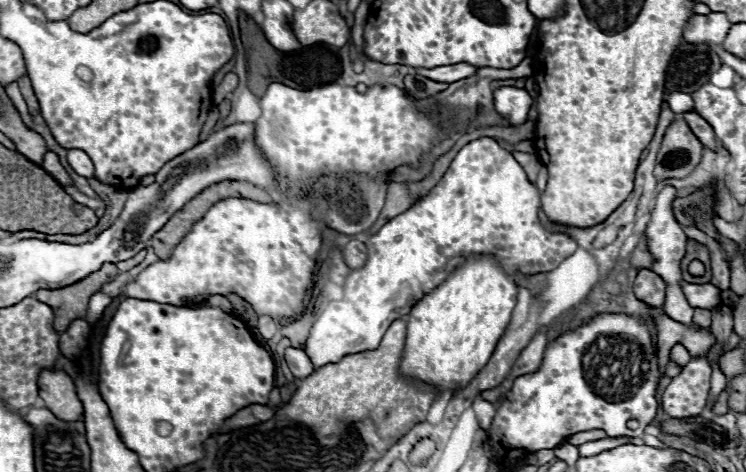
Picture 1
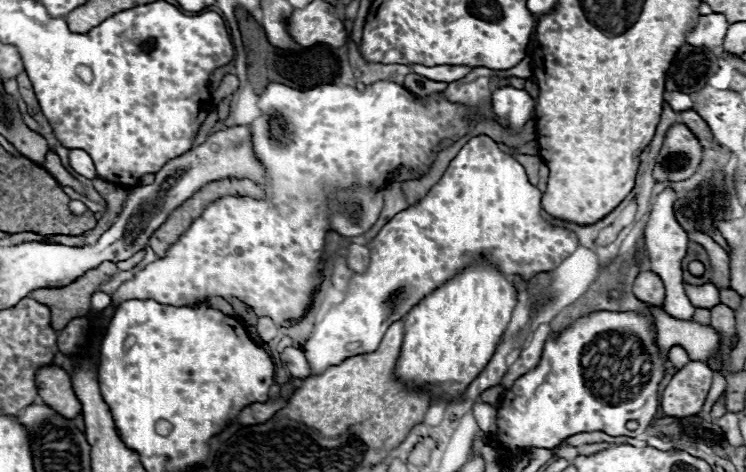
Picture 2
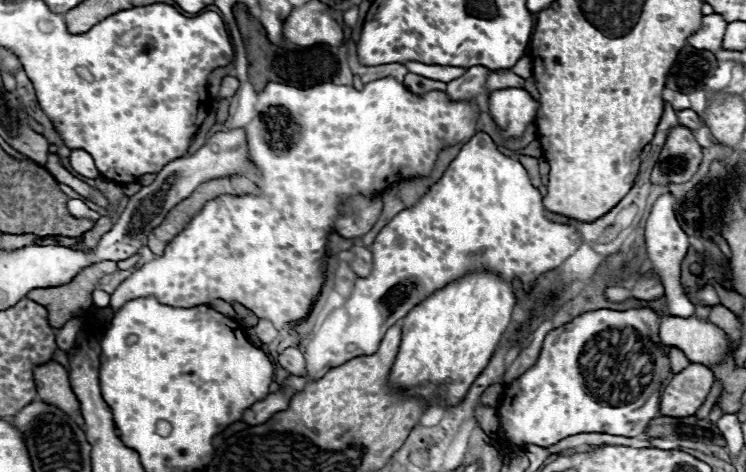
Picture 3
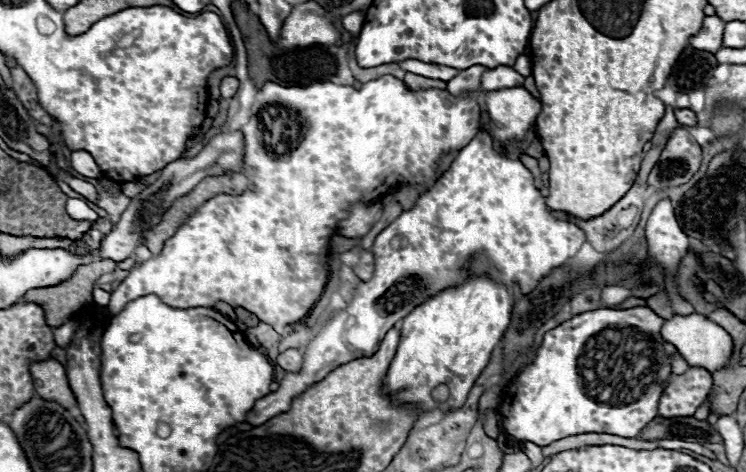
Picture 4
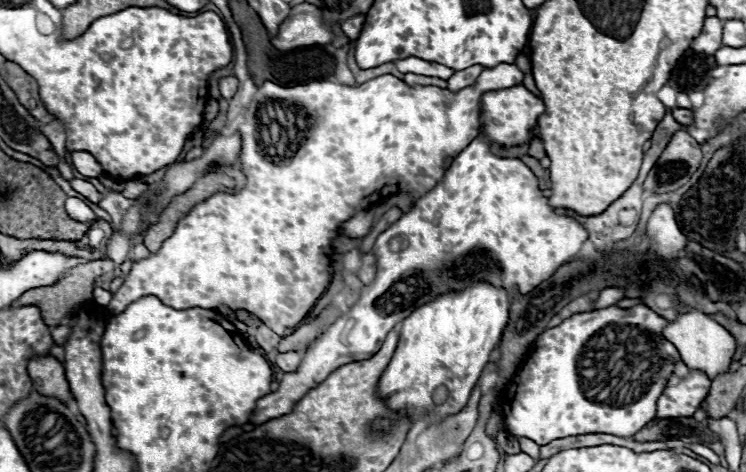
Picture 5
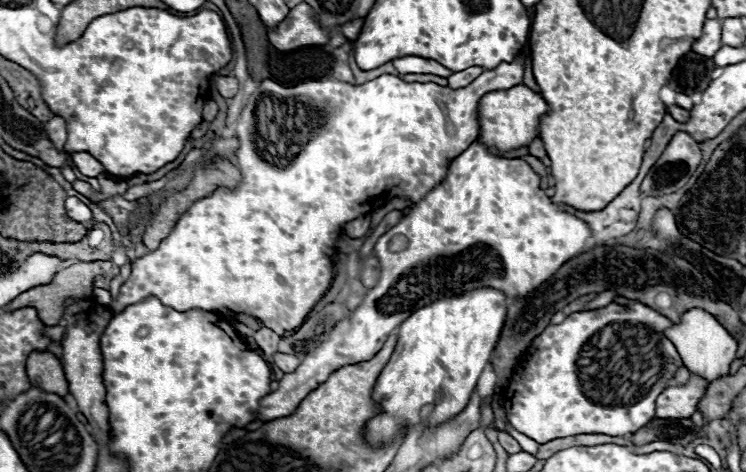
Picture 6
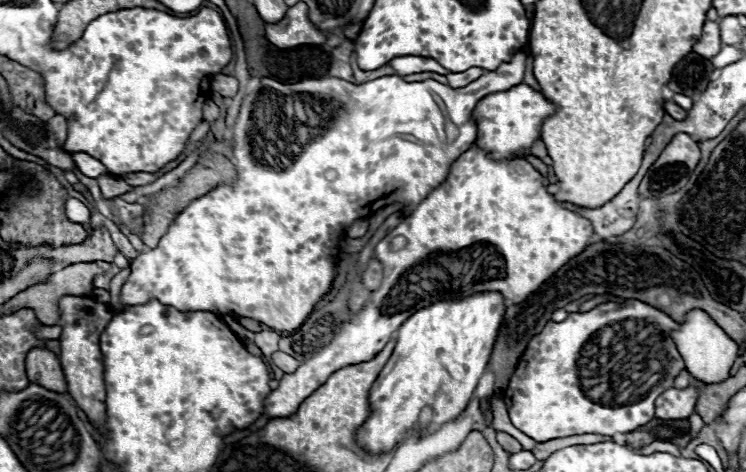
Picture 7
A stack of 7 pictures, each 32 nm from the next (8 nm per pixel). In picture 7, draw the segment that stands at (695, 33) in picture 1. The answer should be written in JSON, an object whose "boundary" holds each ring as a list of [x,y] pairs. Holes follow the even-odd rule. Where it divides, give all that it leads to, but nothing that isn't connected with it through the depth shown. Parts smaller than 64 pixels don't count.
{"boundary":[[[706,22],[704,30],[702,30],[702,38],[694,44],[694,52],[700,56],[716,56],[716,52],[720,52],[722,42],[720,42],[720,26],[718,22]]]}

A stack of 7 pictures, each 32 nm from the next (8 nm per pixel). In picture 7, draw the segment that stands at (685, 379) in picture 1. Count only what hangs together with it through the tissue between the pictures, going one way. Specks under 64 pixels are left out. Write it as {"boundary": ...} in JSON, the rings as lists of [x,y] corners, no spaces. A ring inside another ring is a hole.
{"boundary":[[[688,386],[686,390],[670,388],[656,398],[656,418],[660,420],[684,420],[694,412],[696,388]]]}

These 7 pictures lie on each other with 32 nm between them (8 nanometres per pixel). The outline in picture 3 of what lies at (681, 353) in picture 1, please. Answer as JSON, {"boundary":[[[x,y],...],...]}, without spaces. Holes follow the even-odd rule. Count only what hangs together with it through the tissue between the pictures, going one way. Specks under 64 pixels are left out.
{"boundary":[[[672,348],[672,352],[668,354],[670,356],[670,364],[672,364],[672,374],[676,372],[682,372],[690,362],[686,360],[686,356],[678,350],[678,348]]]}

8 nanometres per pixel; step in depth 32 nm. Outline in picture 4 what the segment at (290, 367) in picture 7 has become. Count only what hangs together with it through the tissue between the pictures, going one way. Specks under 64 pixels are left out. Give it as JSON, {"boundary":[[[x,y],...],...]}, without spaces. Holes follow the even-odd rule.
{"boundary":[[[296,350],[282,352],[282,354],[276,358],[276,364],[278,364],[280,368],[284,368],[286,372],[298,372],[298,370],[300,370],[300,364],[302,364],[302,354],[296,352]]]}

